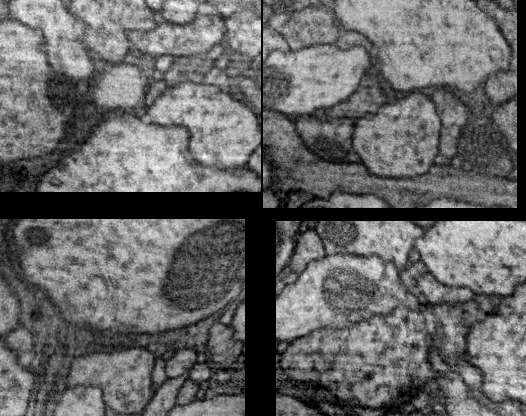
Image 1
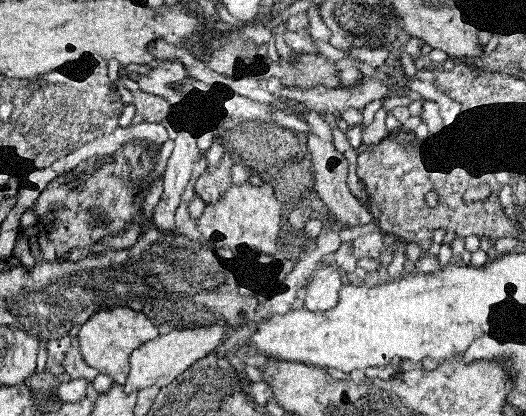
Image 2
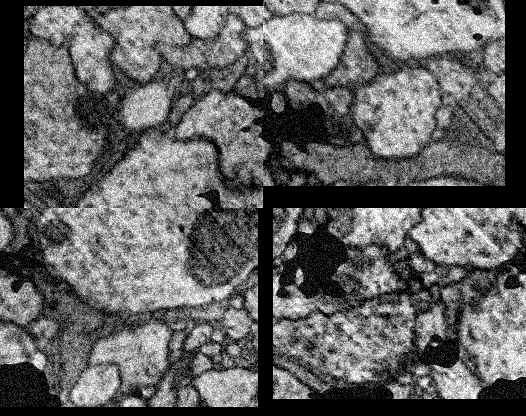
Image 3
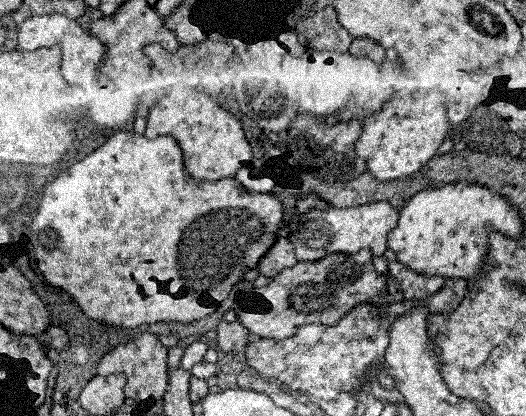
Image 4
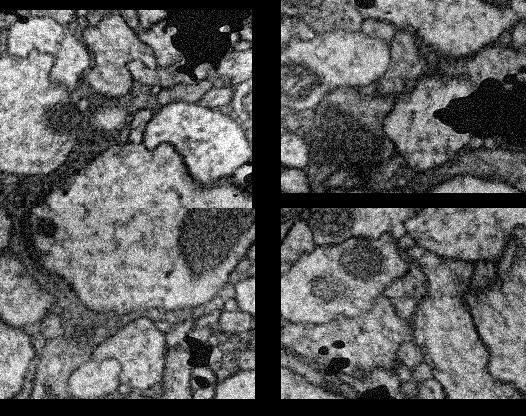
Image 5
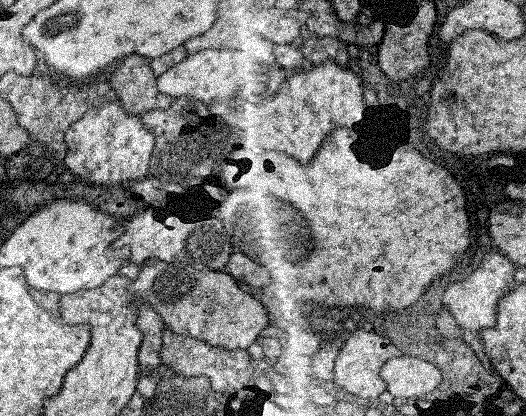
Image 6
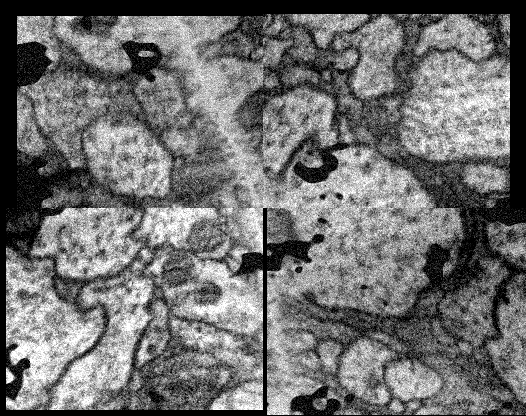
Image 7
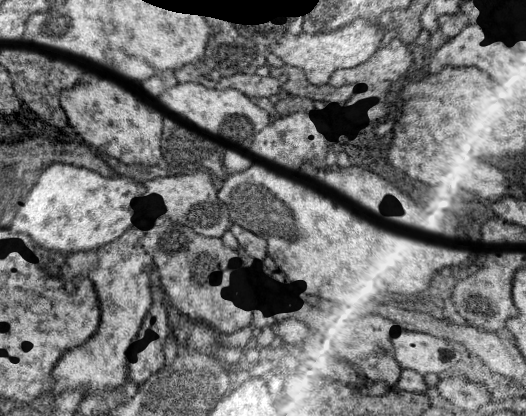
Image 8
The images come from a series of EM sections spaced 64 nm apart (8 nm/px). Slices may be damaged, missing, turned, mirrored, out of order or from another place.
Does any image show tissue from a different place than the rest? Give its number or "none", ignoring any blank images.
2

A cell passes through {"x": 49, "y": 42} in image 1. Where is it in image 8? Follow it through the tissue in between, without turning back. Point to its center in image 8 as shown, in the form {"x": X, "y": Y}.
{"x": 472, "y": 47}

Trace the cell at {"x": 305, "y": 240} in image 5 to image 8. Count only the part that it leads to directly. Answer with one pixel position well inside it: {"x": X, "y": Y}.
{"x": 254, "y": 245}

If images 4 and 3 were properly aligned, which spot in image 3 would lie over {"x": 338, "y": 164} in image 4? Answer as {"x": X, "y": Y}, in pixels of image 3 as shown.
{"x": 336, "y": 132}

